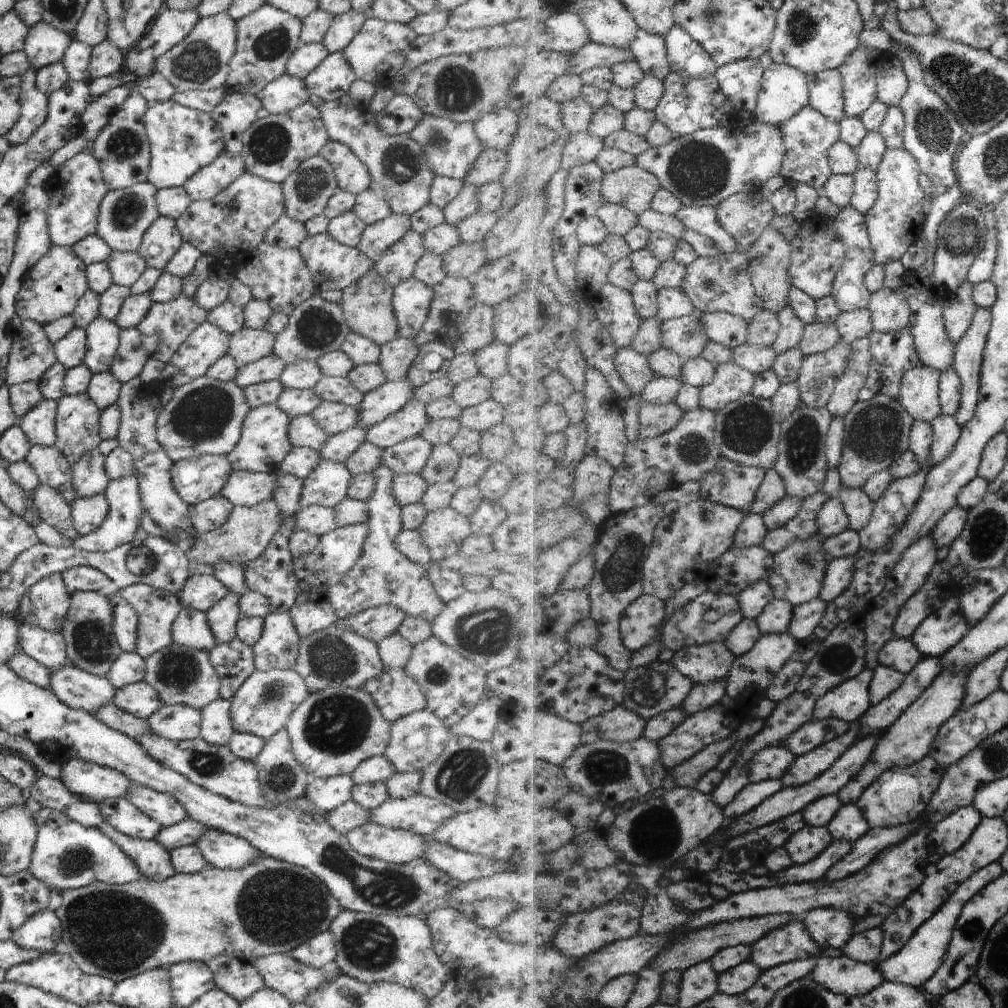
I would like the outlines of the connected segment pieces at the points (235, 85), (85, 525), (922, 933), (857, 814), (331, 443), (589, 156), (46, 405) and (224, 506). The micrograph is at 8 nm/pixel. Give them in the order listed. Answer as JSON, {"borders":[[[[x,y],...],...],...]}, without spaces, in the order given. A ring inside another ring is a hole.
{"borders":[[[[267,3],[249,16],[235,22],[237,40],[235,54],[228,64],[229,74],[225,87],[241,94],[259,96],[274,80],[287,73],[290,56],[302,46],[299,40],[302,31],[300,18],[274,8]]],[[[105,494],[88,499],[76,499],[71,505],[71,518],[74,531],[79,535],[88,535],[97,530],[109,514],[109,503]]],[[[1001,862],[990,864],[989,867],[983,868],[970,880],[966,880],[960,884],[958,891],[945,906],[933,917],[928,920],[919,930],[916,935],[908,942],[908,945],[898,954],[892,956],[889,960],[881,963],[883,972],[888,981],[896,983],[905,983],[918,989],[924,989],[938,970],[945,964],[946,956],[949,956],[950,946],[953,944],[955,928],[961,920],[962,914],[968,904],[976,895],[980,895],[989,884],[1001,878],[1004,875],[1005,868]]],[[[855,803],[845,805],[829,828],[835,839],[856,844],[858,840],[870,833],[872,827],[865,814]]],[[[355,425],[353,428],[330,435],[328,441],[319,450],[320,458],[336,463],[346,463],[350,456],[365,442],[366,428]]],[[[590,132],[572,135],[563,151],[562,168],[570,171],[574,167],[597,161],[605,148],[605,140]]],[[[43,399],[25,416],[19,418],[19,428],[29,438],[31,445],[53,446],[56,443],[56,402]]],[[[219,495],[190,508],[189,520],[198,534],[210,533],[226,522],[234,508],[230,500]]]]}

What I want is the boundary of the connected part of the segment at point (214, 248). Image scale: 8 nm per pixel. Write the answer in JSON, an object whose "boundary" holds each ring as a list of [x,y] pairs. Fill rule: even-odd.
{"boundary":[[[245,172],[232,182],[223,192],[216,194],[209,200],[192,201],[180,218],[175,220],[175,226],[180,232],[183,243],[194,246],[202,255],[209,255],[215,260],[221,260],[223,256],[230,256],[237,248],[245,250],[260,244],[266,232],[281,217],[285,215],[284,194],[280,183],[265,180],[256,174]]]}

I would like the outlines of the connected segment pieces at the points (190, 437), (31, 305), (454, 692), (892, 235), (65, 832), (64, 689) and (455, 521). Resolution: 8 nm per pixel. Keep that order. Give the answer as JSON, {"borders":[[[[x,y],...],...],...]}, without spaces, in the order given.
{"borders":[[[[204,376],[182,387],[172,394],[172,400],[162,408],[157,418],[157,440],[173,462],[194,459],[203,455],[228,455],[238,445],[245,422],[251,407],[248,405],[243,389],[233,381],[218,381]]],[[[53,245],[50,251],[24,276],[15,301],[16,319],[30,320],[42,326],[71,316],[78,302],[89,292],[86,264],[71,247]]],[[[432,636],[411,649],[405,670],[425,695],[427,708],[448,727],[456,725],[484,695],[486,672]]],[[[906,148],[889,149],[878,174],[879,198],[873,210],[867,215],[867,222],[877,263],[886,266],[901,261],[910,250],[910,246],[919,237],[924,237],[927,197],[920,186],[920,178],[923,174],[920,162]]],[[[43,808],[36,813],[31,814],[37,827],[37,840],[35,848],[31,857],[31,864],[29,867],[30,873],[46,887],[52,891],[57,890],[59,894],[63,891],[72,888],[72,876],[74,871],[86,872],[86,867],[90,868],[96,876],[97,882],[105,883],[108,885],[126,885],[129,883],[137,882],[143,879],[143,875],[136,867],[136,864],[128,857],[118,846],[105,836],[98,828],[86,828],[77,824],[75,821],[69,820],[64,814],[55,812],[54,810]]],[[[72,664],[51,672],[51,692],[68,707],[88,714],[113,704],[117,690],[106,676],[86,673]]],[[[450,506],[428,511],[417,532],[434,561],[460,552],[461,545],[471,536],[469,518]]]]}

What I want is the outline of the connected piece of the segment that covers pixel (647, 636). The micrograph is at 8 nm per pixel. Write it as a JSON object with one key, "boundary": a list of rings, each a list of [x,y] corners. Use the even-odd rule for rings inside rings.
{"boundary":[[[646,593],[626,608],[620,630],[628,648],[636,652],[663,634],[664,607],[664,600]]]}

